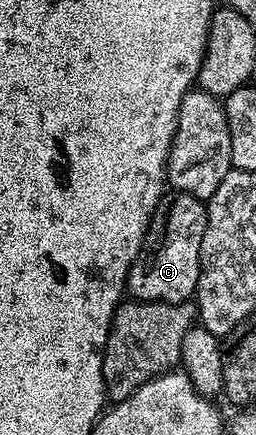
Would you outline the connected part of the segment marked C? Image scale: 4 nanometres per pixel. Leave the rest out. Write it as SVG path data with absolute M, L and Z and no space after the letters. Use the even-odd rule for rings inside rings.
M169 190L161 197L160 207L165 208L165 237L157 245L146 247L131 266L127 281L127 292L135 300L158 300L183 304L194 299L199 274L201 273L201 239L207 226L206 201L195 198L186 192Z

